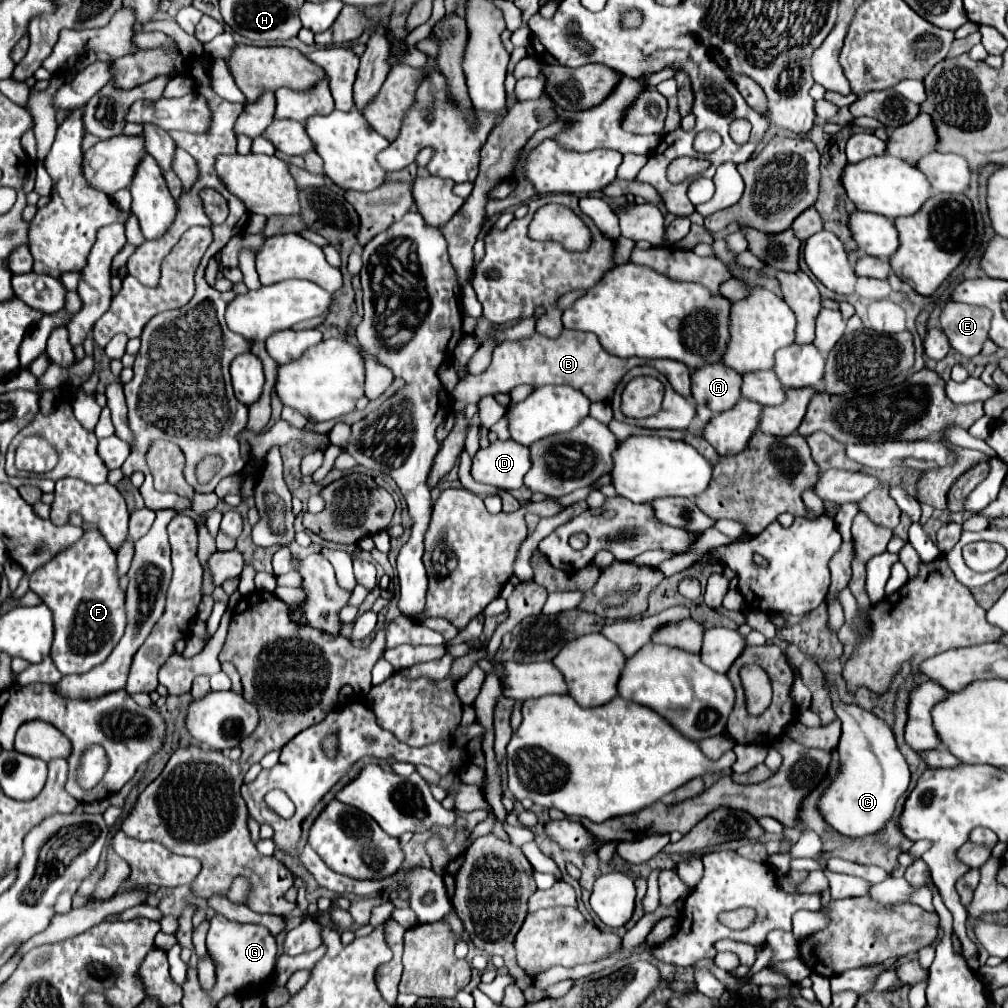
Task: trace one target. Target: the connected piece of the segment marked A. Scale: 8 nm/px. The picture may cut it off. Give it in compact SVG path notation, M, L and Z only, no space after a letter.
M720 363L720 367L702 367L702 371L692 373L692 397L698 405L706 405L712 413L722 413L732 409L742 397L742 377L732 369Z

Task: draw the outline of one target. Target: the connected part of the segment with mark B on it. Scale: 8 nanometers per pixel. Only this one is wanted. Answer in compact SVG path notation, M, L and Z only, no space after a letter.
M564 329L558 337L550 339L534 333L520 341L502 341L492 353L490 367L480 375L466 375L450 391L454 411L462 411L466 405L476 403L484 395L510 393L518 385L542 387L542 385L570 385L582 391L590 401L608 401L620 383L622 375L632 369L632 359L620 359L608 355L594 333Z

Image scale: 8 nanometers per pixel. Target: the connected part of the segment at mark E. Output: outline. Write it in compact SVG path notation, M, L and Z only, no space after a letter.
M950 301L942 315L942 331L950 339L950 345L964 357L976 357L988 339L992 311L988 307L964 305Z

